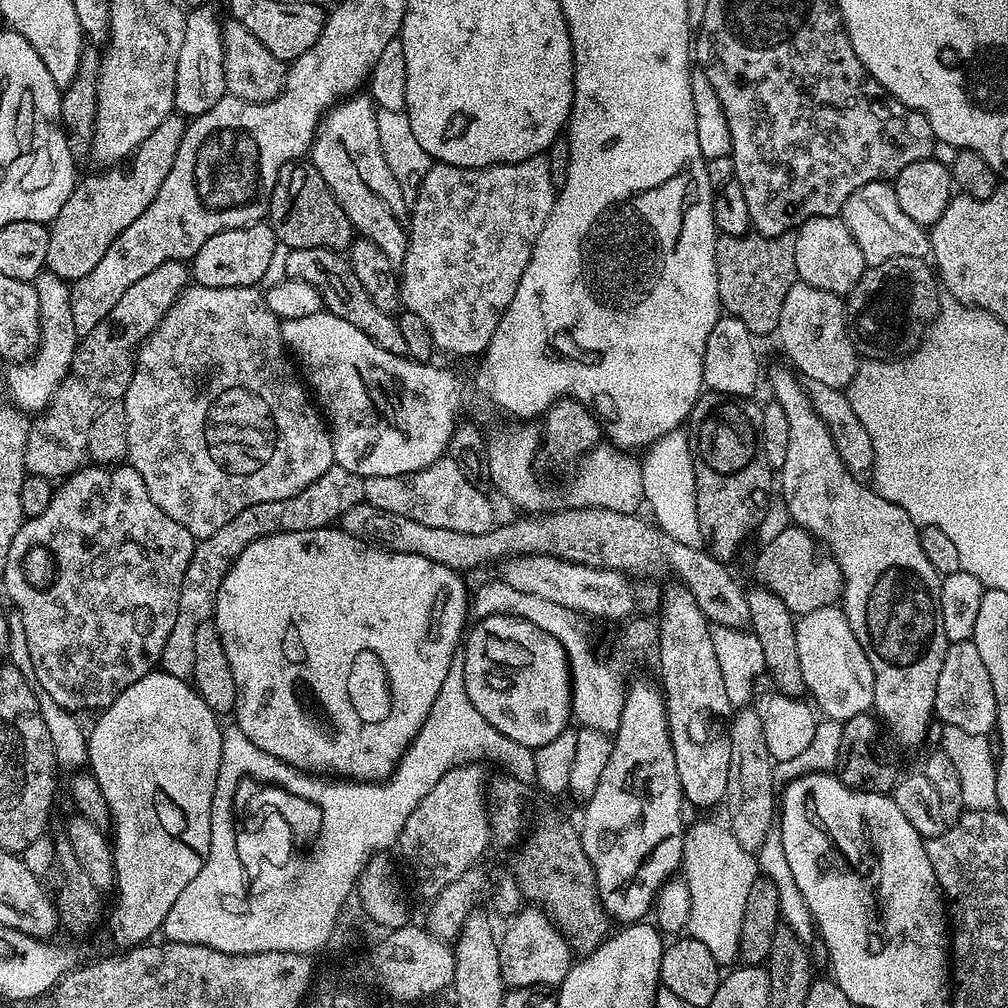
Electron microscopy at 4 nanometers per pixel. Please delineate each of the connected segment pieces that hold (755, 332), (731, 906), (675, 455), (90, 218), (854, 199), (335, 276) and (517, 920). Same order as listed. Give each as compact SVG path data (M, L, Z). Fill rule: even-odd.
M792 232L781 236L721 236L716 238L716 273L720 307L725 313L734 310L734 316L742 308L741 321L753 337L761 338L769 332L775 333L778 318L782 314L782 302L792 284L797 283L794 266L794 242Z
M712 820L687 825L682 857L682 878L690 886L690 918L686 932L721 966L737 963L746 898L757 875L757 857L738 846L738 838L734 838L731 827L724 825L723 828Z
M683 427L675 428L649 444L643 453L640 469L644 487L644 504L652 511L651 519L656 527L661 532L670 534L674 542L682 542L682 546L704 548L706 537L704 528L700 525L700 515L696 505L698 499L696 475L687 431Z
M149 134L123 170L104 170L101 176L88 176L85 180L83 177L50 222L47 271L65 282L75 282L90 274L90 270L102 262L102 254L110 250L114 238L154 202L158 190L162 190L162 182L166 182L166 174L170 174L174 166L174 158L178 158L178 146L182 146L183 137Z
M879 180L854 190L854 194L846 198L842 219L854 234L869 265L886 264L889 256L924 258L929 255L930 236L925 225L914 222L914 218L910 218L910 214L898 206L896 189L891 183Z
M294 248L287 253L284 260L283 275L289 280L310 282L320 291L322 304L327 311L338 318L350 322L350 326L360 328L382 350L395 356L407 356L406 342L402 338L402 330L398 330L396 316L378 310L374 302L370 302L370 294L366 294L366 286L358 282L354 270L348 265L341 253L331 252L328 248Z
M524 906L520 911L511 917L508 929L504 936L499 937L500 945L500 969L504 975L505 985L517 988L534 988L537 986L558 986L566 978L566 974L571 970L574 963L574 953L568 940L560 933L559 928L552 923L547 914L536 906Z

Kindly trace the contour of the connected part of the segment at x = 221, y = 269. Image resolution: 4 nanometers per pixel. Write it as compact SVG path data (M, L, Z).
M268 222L247 224L244 228L231 228L214 234L202 242L202 250L190 261L190 276L201 288L254 288L272 268L278 241L275 227Z

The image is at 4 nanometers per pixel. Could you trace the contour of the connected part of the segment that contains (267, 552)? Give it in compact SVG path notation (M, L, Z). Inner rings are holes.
M338 526L264 536L246 546L230 566L226 578L222 578L214 613L214 623L222 638L222 650L226 650L226 658L234 674L234 723L246 738L250 738L250 742L254 742L254 746L266 750L266 754L274 754L274 758L286 762L291 768L349 781L386 780L422 730L442 686L450 678L451 672L448 671L452 668L452 655L455 652L457 655L470 620L470 588L468 592L464 580L461 573L430 558L389 552L387 548L378 548L346 534Z

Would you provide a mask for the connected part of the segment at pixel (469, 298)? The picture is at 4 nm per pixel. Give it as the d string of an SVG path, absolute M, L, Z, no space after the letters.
M544 158L523 164L492 164L489 168L459 168L453 164L436 162L433 163L431 170L425 174L424 183L415 197L415 199L417 198L416 205L412 208L412 224L407 225L408 249L404 255L403 264L398 268L400 303L407 311L418 314L418 318L422 318L422 322L426 322L437 349L441 353L449 352L452 356L479 357L487 348L500 321L500 315L510 306L510 302L518 290L518 282L525 270L528 269L528 263L534 250L534 242L538 242L538 234L542 234L542 226L546 226L546 218L550 218L550 210L556 201L557 191L557 188L552 184L552 179L548 177L548 162Z

